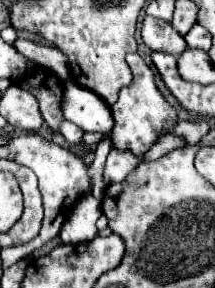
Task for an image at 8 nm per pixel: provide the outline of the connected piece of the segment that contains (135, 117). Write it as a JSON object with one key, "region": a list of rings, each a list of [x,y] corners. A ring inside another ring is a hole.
{"region":[[[127,54],[127,64],[131,66],[131,72],[133,72],[133,84],[123,88],[119,92],[119,100],[111,106],[115,126],[109,136],[117,150],[143,156],[145,152],[149,152],[149,148],[157,142],[157,138],[167,128],[177,124],[177,110],[161,94],[161,90],[155,84],[155,74],[151,72],[151,68],[145,64],[145,60],[139,54]]]}

